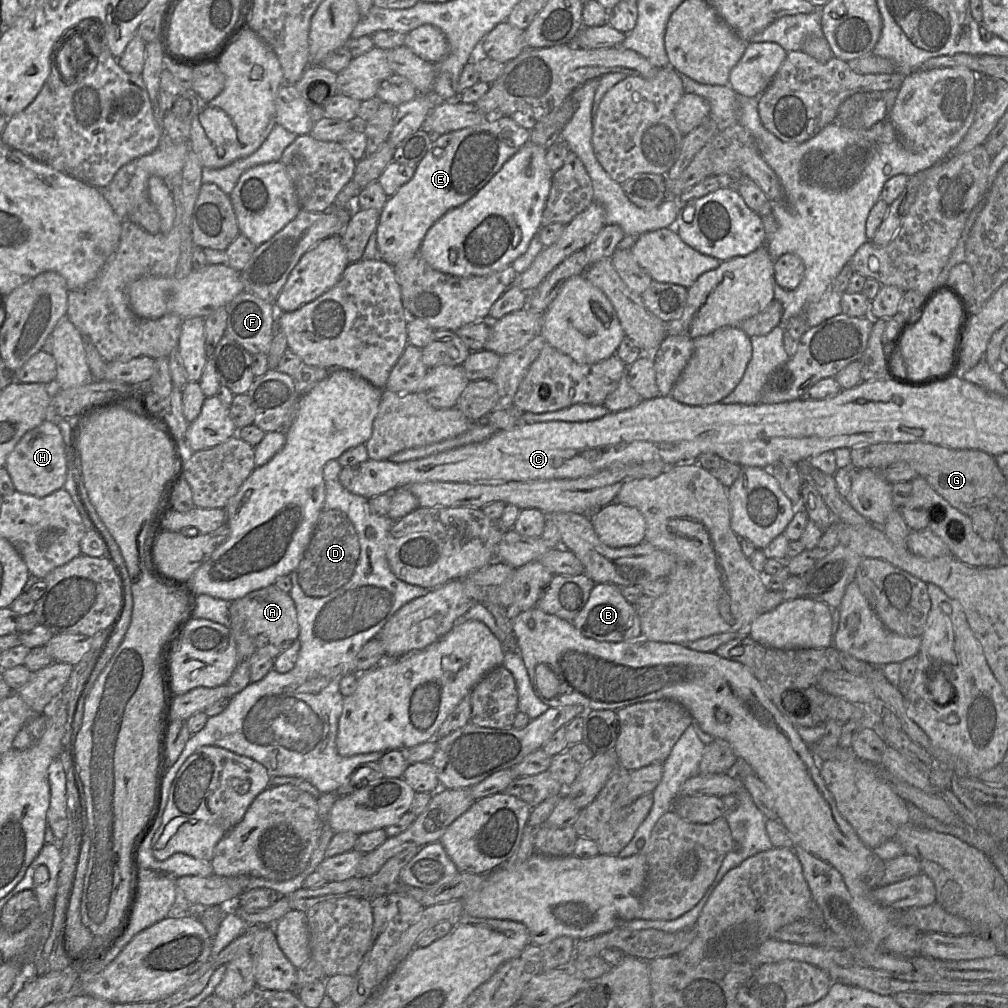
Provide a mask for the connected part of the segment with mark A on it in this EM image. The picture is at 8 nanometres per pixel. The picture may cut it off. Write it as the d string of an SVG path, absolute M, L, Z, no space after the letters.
M275 584L252 591L242 598L229 602L230 620L238 616L251 636L257 649L263 648L276 658L286 650L299 636L297 611L289 593L285 593Z

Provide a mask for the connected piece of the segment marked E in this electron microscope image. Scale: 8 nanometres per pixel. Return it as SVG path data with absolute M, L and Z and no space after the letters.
M495 116L472 127L452 131L434 139L426 156L416 166L412 179L387 199L376 228L377 247L382 260L394 266L417 255L429 229L449 210L457 208L482 189L502 166L530 141L531 131L508 116Z

